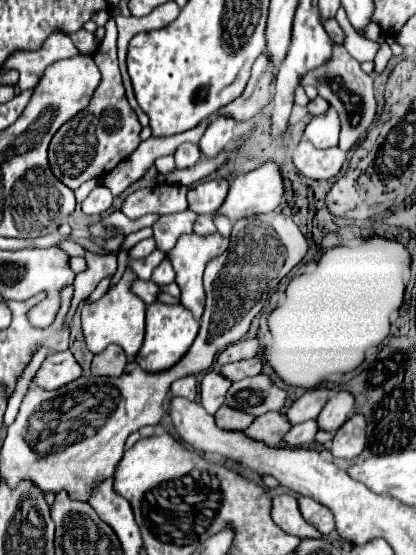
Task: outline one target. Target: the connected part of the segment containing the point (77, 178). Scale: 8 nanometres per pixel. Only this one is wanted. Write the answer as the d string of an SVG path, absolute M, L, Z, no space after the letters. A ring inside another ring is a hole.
M113 18L107 22L105 30L107 34L93 54L93 60L101 72L99 88L95 90L91 104L83 112L79 112L79 116L73 116L71 122L63 124L63 128L55 132L49 144L49 166L55 178L59 178L71 190L77 190L89 178L103 178L139 146L141 124L127 102L121 82L117 66L117 28Z

